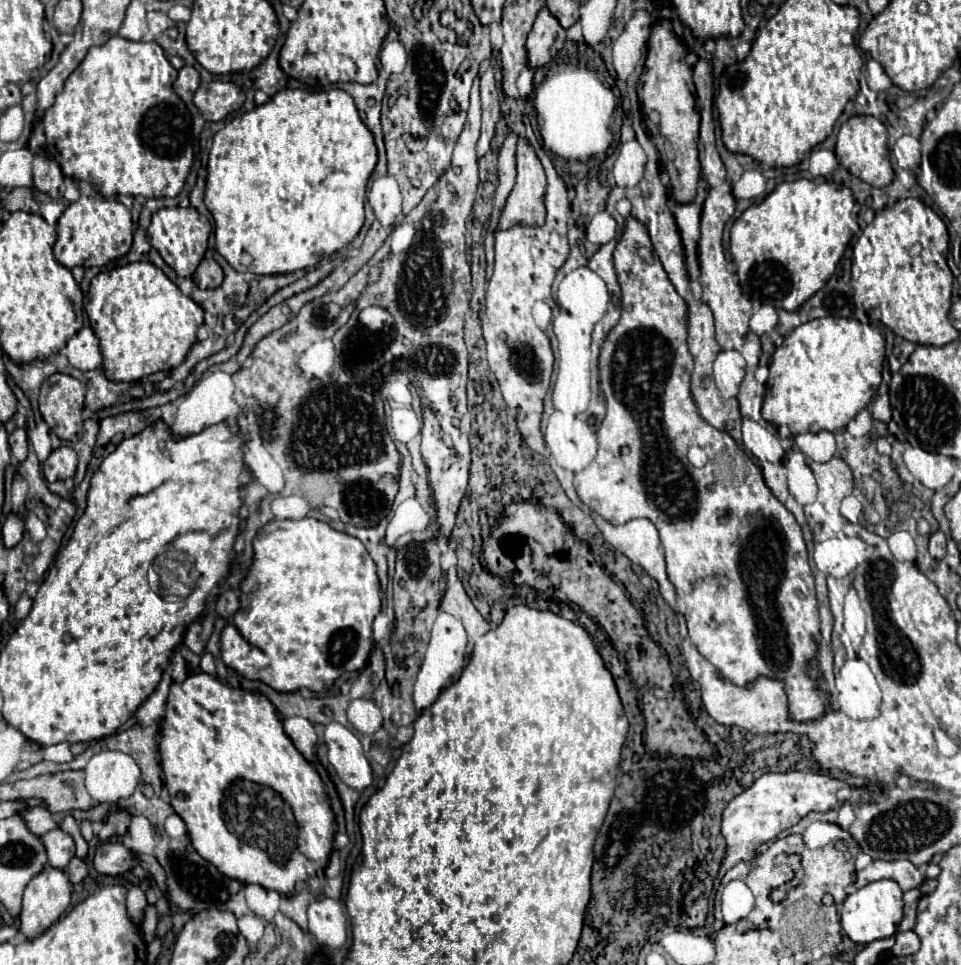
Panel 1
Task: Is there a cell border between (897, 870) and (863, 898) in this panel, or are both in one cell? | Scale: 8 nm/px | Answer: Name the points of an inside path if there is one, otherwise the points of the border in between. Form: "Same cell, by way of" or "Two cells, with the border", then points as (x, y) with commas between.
Two cells, with the border (858, 889), (874, 881), (891, 879), (896, 881), (899, 888), (902, 888), (902, 891), (905, 892)

